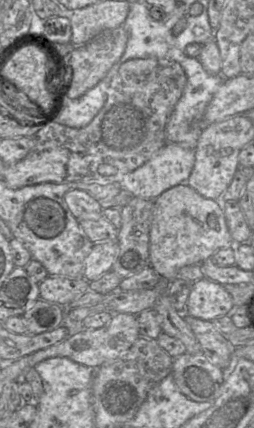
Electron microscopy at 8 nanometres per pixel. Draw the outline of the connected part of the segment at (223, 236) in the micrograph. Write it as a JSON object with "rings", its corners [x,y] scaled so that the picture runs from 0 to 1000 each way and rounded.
{"rings":[[[736,428],[657,442],[606,467],[587,554],[591,621],[634,652],[673,657],[713,624],[787,617],[854,584],[921,572],[866,467],[807,463]]]}

